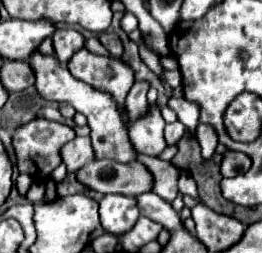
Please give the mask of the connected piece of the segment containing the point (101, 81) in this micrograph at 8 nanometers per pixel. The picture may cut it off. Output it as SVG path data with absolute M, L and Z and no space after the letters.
M80 50L68 62L68 70L74 78L90 84L100 92L108 92L116 102L124 124L130 126L128 112L124 108L124 98L134 84L134 70L122 60L114 56L100 56L88 50Z

